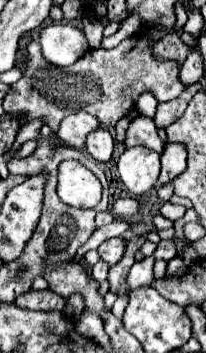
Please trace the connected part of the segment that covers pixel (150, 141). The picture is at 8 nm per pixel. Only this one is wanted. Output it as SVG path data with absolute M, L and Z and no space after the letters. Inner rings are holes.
M139 115L137 119L131 121L131 125L127 129L125 147L135 147L135 145L143 145L143 147L149 147L149 149L153 149L157 153L163 153L165 143L157 135L157 127L155 127L153 119Z

